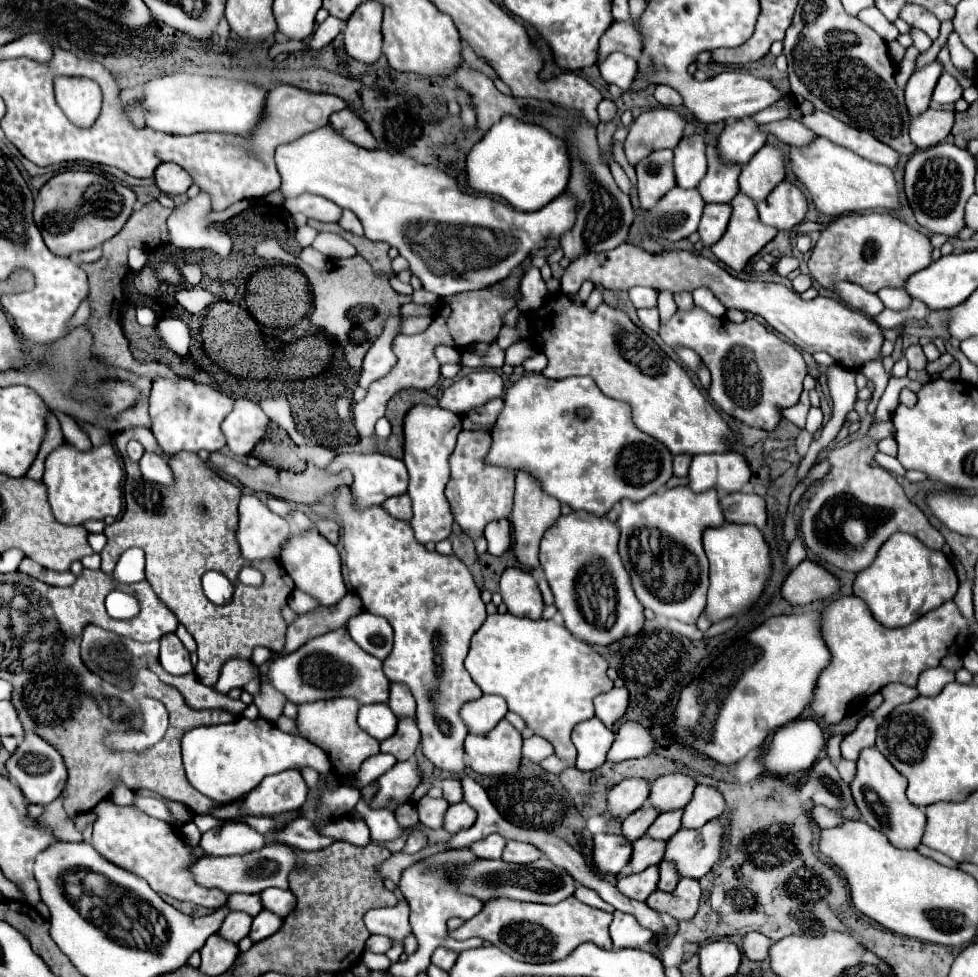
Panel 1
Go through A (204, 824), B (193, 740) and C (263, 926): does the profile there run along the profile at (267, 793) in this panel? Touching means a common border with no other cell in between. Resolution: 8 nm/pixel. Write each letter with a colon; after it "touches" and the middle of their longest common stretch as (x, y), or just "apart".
A: touches (218, 818)
B: touches (257, 785)
C: apart

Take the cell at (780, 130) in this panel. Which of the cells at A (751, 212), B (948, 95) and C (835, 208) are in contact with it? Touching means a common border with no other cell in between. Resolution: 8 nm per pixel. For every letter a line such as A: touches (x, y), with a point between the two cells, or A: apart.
A: apart
B: apart
C: touches (804, 147)

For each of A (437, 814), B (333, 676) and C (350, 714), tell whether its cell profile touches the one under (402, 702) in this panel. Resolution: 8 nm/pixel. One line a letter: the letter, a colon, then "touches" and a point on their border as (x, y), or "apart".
A: apart
B: touches (389, 691)
C: apart

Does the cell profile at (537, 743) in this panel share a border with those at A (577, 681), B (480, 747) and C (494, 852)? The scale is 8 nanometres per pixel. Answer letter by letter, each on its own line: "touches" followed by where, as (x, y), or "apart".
A: touches (547, 740)
B: touches (521, 748)
C: apart

